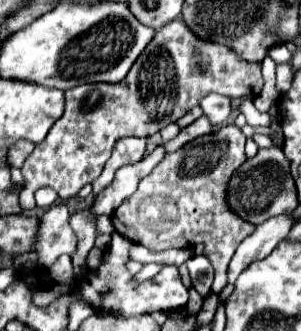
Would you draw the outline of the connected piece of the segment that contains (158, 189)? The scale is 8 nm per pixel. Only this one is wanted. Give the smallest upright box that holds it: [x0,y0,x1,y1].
[111,125,255,295]

